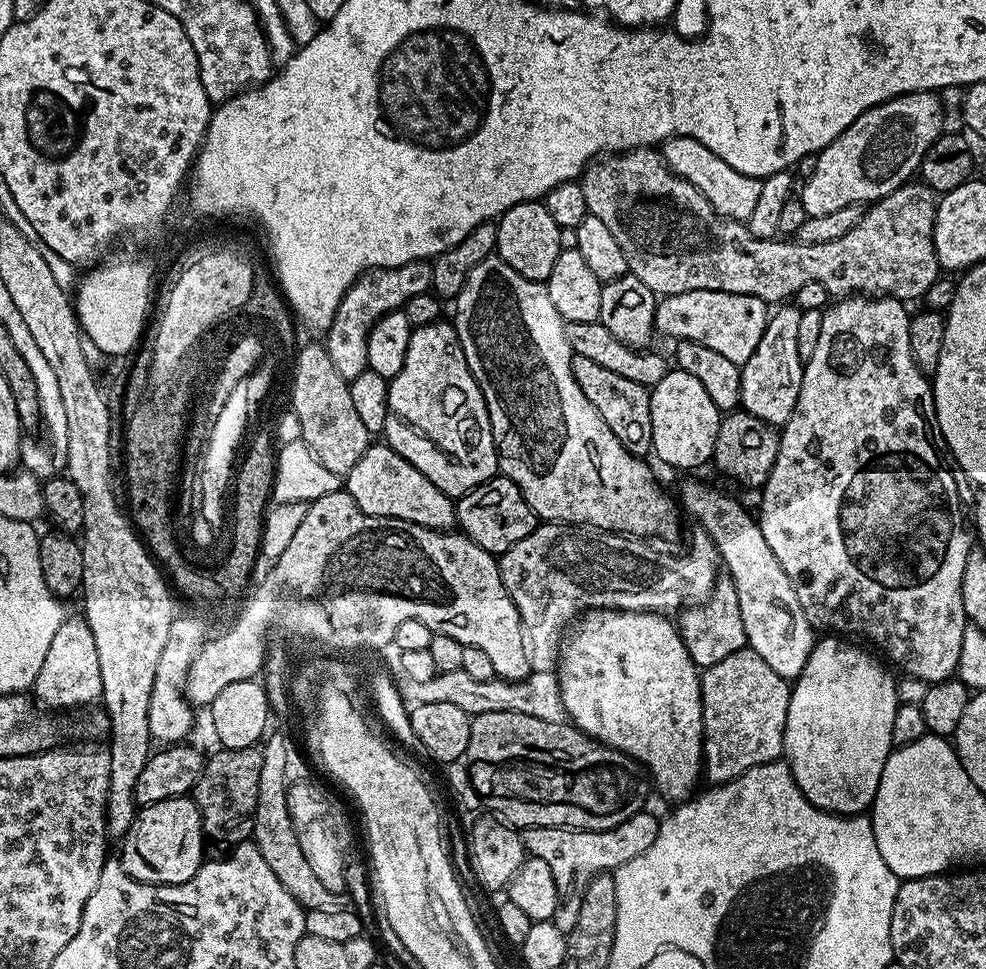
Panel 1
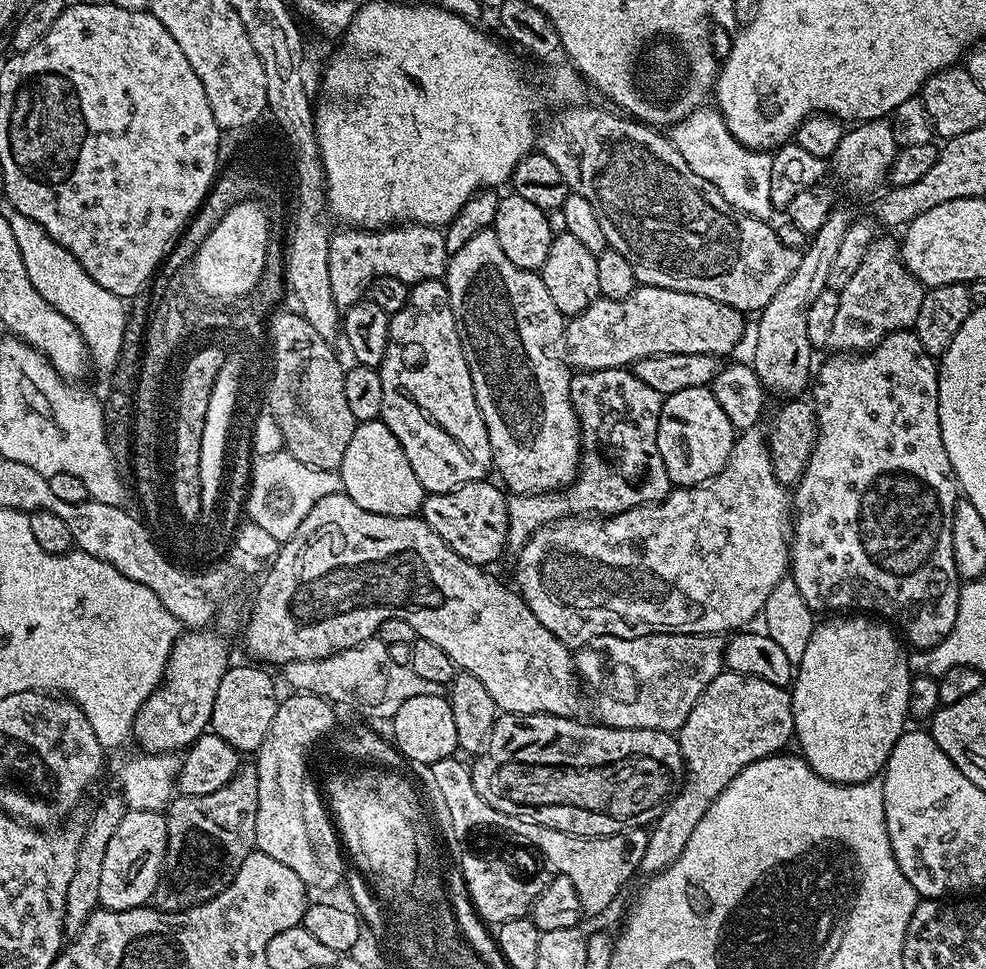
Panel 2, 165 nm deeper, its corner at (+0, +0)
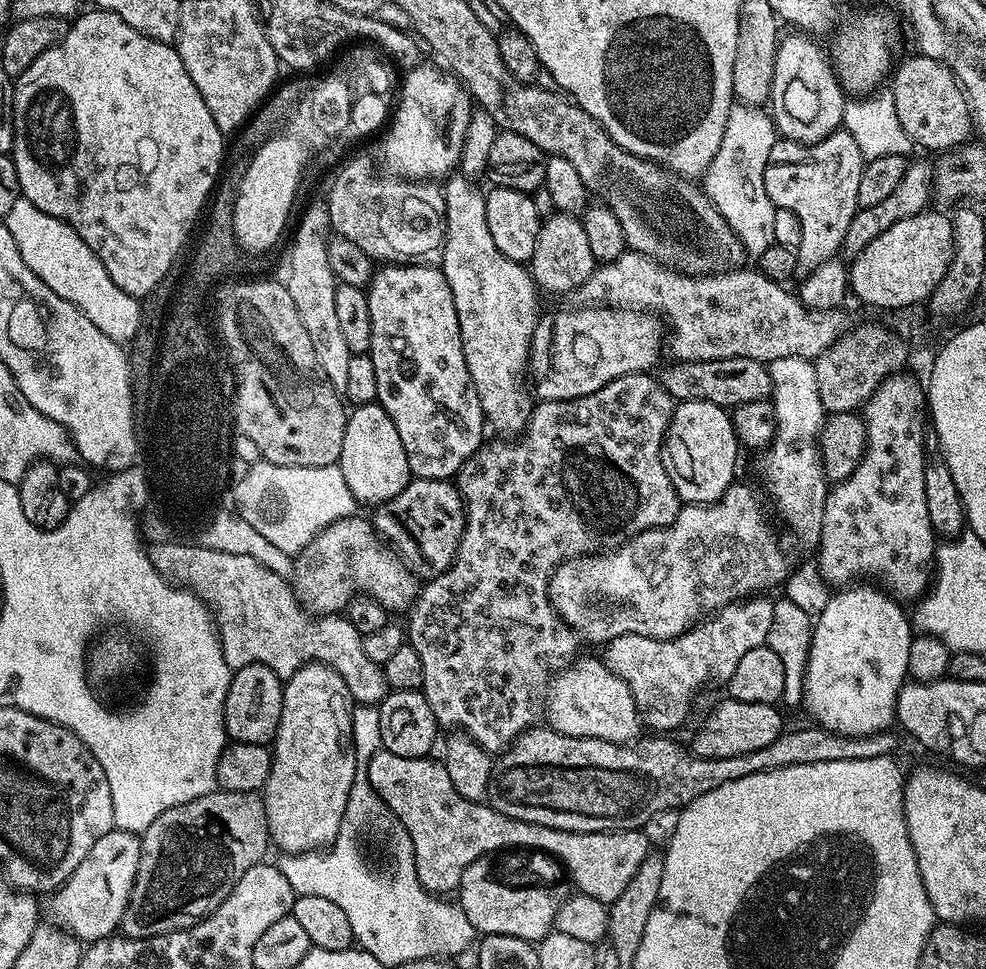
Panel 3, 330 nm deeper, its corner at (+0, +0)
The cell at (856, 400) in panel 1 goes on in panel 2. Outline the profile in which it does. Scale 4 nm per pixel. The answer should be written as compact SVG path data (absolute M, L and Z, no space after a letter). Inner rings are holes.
M912 330L891 332L881 344L877 344L867 354L832 354L832 357L821 368L819 365L814 372L810 403L816 414L816 445L802 478L796 483L790 496L790 508L794 513L790 520L790 575L797 583L806 606L816 614L844 614L849 610L860 614L875 614L895 625L899 635L909 645L912 643L911 647L916 650L938 646L938 642L942 642L942 638L950 634L954 618L958 614L958 598L962 587L962 581L954 566L954 546L950 538L954 506L958 499L958 485L952 474L946 446L942 442L942 426L938 418L939 381L937 361L929 352L922 350L922 342L918 342L916 333Z

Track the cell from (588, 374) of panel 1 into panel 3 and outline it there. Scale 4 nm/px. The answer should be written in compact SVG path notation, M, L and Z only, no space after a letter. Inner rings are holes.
M648 372L626 374L594 394L586 394L573 400L546 400L535 405L528 426L519 438L489 439L466 463L460 467L454 483L460 489L464 500L466 519L464 533L456 551L455 561L446 571L433 575L429 584L420 589L420 595L411 605L412 617L406 623L406 636L412 648L418 650L424 670L424 697L434 710L434 718L441 729L459 730L478 742L487 752L503 754L509 745L529 728L539 725L546 712L546 697L553 675L577 659L576 647L581 637L575 628L569 627L563 615L550 606L550 585L553 583L557 568L565 561L577 556L600 554L605 550L615 550L620 545L650 530L651 528L670 528L678 518L682 501L674 490L674 482L664 465L664 435L672 421L674 401L670 393L661 386L659 379Z

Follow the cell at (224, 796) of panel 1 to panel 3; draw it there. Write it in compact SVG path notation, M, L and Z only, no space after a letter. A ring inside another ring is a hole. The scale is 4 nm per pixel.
M217 790L206 794L202 798L194 798L182 806L174 806L170 810L158 814L158 818L154 818L154 822L150 822L150 826L142 833L138 874L134 878L134 886L130 890L130 898L124 911L122 921L123 935L135 940L141 940L142 938L150 938L151 936L161 936L167 932L177 932L183 928L191 928L196 921L203 920L208 913L213 912L224 901L230 894L230 890L234 890L234 886L242 878L242 874L246 874L246 870L250 870L250 866L261 863L265 859L264 851L267 848L270 848L270 837L268 835L268 819L264 813L264 801L259 795L251 792L226 792Z

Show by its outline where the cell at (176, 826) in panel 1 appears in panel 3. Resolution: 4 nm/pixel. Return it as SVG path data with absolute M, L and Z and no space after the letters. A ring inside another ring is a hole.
M117 827L102 834L102 838L90 846L90 854L78 862L78 870L74 870L74 874L70 874L68 881L56 889L51 897L51 923L81 942L101 940L113 935L121 927L130 890L138 874L141 841L137 833L123 832Z

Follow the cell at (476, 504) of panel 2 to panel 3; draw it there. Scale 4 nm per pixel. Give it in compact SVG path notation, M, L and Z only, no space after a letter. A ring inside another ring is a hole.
M413 478L394 499L379 505L370 519L379 535L401 557L421 556L439 574L455 561L456 551L464 533L466 513L460 489L446 480Z

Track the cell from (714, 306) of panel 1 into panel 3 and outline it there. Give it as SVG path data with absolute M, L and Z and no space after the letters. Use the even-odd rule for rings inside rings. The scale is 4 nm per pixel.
M579 306L580 308L572 308L569 312L560 312L553 318L552 324L548 318L541 319L536 333L532 339L532 354L530 357L530 380L536 383L535 395L541 401L546 400L573 400L574 398L582 398L586 394L594 394L594 390L602 390L602 386L606 386L610 382L614 382L618 378L622 378L626 374L634 374L635 372L648 372L656 364L656 359L660 356L660 348L662 352L662 324L659 319L651 312L641 312L634 308L610 308L607 306Z

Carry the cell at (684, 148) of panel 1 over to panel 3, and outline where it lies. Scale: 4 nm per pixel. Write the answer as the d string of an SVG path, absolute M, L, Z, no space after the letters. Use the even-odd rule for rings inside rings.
M733 103L726 118L722 146L718 146L714 162L710 162L702 177L704 192L712 199L722 218L726 218L726 222L736 231L745 253L752 258L758 258L776 243L774 238L776 208L770 202L770 194L766 194L764 175L770 150L776 145L777 139L776 123L763 107Z

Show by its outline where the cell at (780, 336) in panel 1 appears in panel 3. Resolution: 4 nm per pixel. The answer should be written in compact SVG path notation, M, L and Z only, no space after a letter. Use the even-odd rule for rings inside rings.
M837 130L817 144L799 144L797 141L780 138L770 150L764 175L766 194L770 194L770 202L776 209L790 210L798 218L800 244L795 250L796 262L801 273L812 272L818 266L822 266L822 262L833 259L841 251L850 222L860 208L858 181L862 179L865 163L862 151L858 150L854 138L845 130Z

